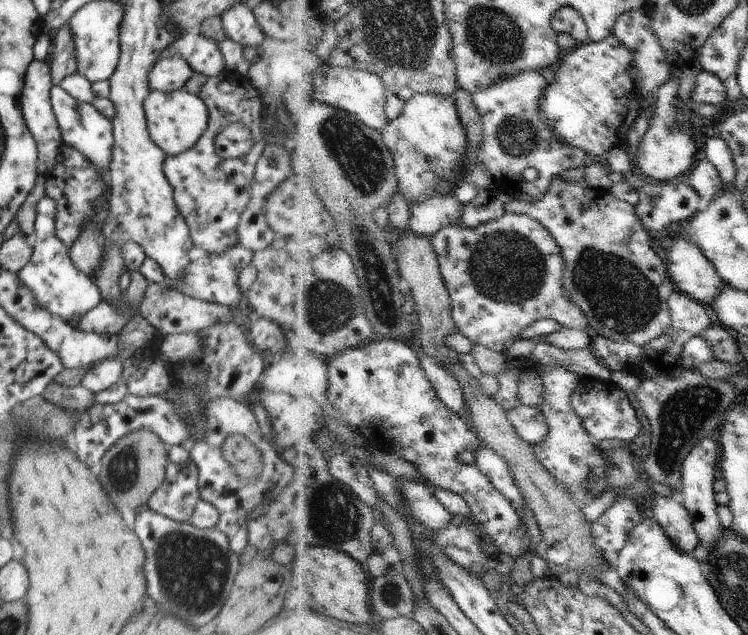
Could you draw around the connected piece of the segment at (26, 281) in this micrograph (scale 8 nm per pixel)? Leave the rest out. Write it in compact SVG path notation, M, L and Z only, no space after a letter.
M48 196L38 201L36 205L35 230L33 253L30 262L17 272L20 282L36 296L36 302L52 316L71 323L76 316L84 316L89 310L98 306L102 300L100 290L95 280L88 278L84 272L80 272L72 258L69 248L64 246L56 236L56 214L58 214L57 202Z

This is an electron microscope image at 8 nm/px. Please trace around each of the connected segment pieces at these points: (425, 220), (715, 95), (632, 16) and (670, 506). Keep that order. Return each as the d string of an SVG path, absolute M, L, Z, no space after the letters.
M456 194L436 196L424 204L413 206L411 229L418 236L435 238L438 232L452 225L463 224L463 212L466 204L460 202Z
M704 70L698 76L698 88L696 88L692 100L685 104L692 107L701 104L714 104L726 110L728 101L728 90L726 90L722 78L713 72Z
M647 8L626 12L620 16L613 35L618 36L630 50L634 50L632 67L638 72L636 86L644 98L652 96L652 93L656 92L664 82L670 80L670 76L674 74L672 63L667 59L666 50L664 50L664 46L656 34L652 17Z
M660 493L648 513L664 525L668 536L684 552L693 553L700 546L700 536L690 510L671 494Z

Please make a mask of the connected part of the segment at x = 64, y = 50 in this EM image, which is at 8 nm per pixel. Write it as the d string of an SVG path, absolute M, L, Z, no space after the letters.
M69 24L60 26L52 39L54 50L52 50L52 62L49 67L53 84L59 85L68 74L77 72L76 52L74 52L74 40Z

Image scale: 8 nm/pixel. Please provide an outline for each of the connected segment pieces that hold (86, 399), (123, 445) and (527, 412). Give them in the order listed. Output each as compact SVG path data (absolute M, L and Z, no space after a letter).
M53 379L41 392L41 396L48 402L54 402L66 410L78 410L82 412L94 404L96 393L81 384L78 386L62 386Z
M138 428L124 434L104 452L98 480L116 510L124 512L124 520L128 520L128 524L132 524L132 512L140 506L147 506L150 496L162 484L168 462L168 446L148 428Z
M523 404L518 410L509 412L509 418L517 428L518 434L532 444L542 444L550 434L548 418L539 407Z

